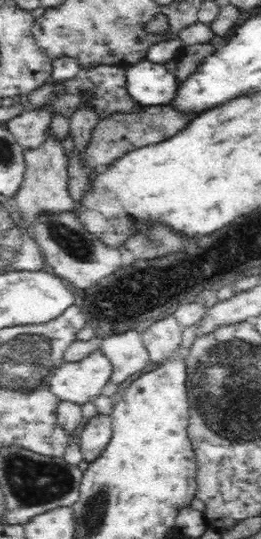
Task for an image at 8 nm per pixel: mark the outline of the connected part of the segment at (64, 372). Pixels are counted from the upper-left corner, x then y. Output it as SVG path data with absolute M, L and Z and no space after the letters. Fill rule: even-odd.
M102 350L78 362L65 362L49 377L49 389L59 401L82 405L94 401L112 377L111 360Z

